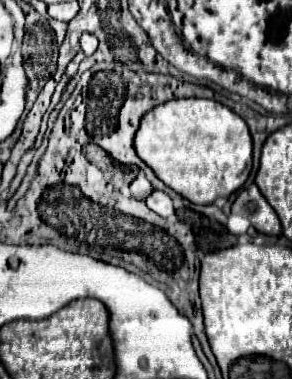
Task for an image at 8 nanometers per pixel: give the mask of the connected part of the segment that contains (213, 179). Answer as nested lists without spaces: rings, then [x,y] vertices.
[[[174,99],[154,107],[142,117],[134,147],[164,185],[198,205],[238,191],[252,169],[252,137],[246,121],[212,99]]]

